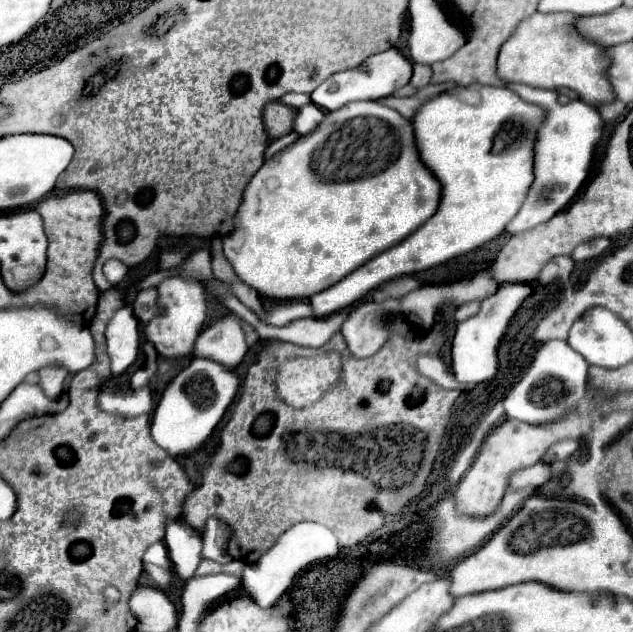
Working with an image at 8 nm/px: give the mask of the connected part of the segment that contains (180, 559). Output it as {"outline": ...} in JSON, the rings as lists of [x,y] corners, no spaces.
{"outline":[[[170,521],[166,525],[166,537],[164,543],[170,549],[170,559],[174,563],[176,575],[180,577],[182,583],[194,577],[194,571],[200,563],[200,551],[202,551],[202,541],[198,533],[188,525],[180,521]]]}

